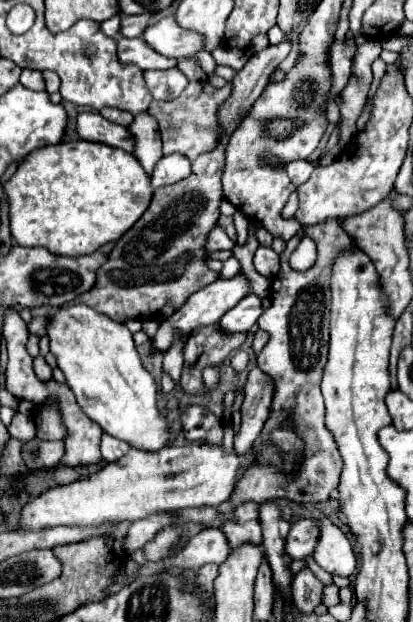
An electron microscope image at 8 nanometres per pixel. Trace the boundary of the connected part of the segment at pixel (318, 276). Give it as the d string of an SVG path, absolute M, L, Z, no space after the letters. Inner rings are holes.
M328 218L328 222L320 222L316 226L302 226L300 234L296 238L290 238L286 242L286 250L280 254L280 272L278 278L272 280L272 306L258 318L258 326L270 334L270 342L262 348L258 354L258 368L274 378L276 392L272 402L270 418L260 434L260 438L254 442L256 452L262 452L260 462L244 474L244 478L236 484L230 502L234 508L246 502L262 504L264 500L272 498L288 498L296 504L308 504L308 502L324 502L330 498L330 492L338 486L342 460L336 448L336 442L332 434L324 426L324 400L320 394L320 380L322 370L328 356L328 340L330 340L330 278L332 278L332 262L340 256L342 250L352 250L356 244L352 242L352 236L344 230L346 218ZM304 238L312 238L318 246L318 258L312 268L306 272L294 272L288 266L288 256L294 250L294 246ZM288 412L292 412L296 426L300 426L300 434L306 440L306 450L302 456L300 470L294 480L290 480L284 472L280 472L278 464L280 458L274 454L274 448L268 446L270 432L278 426Z

